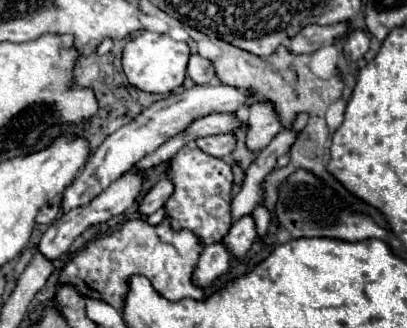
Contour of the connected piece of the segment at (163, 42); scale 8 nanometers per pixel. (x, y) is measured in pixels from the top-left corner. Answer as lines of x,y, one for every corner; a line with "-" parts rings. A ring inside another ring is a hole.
142,30
136,38
128,40
122,54
122,70
132,86
144,92
166,94
180,88
186,78
186,64
190,58
190,46
186,42
176,42
166,34
154,34

